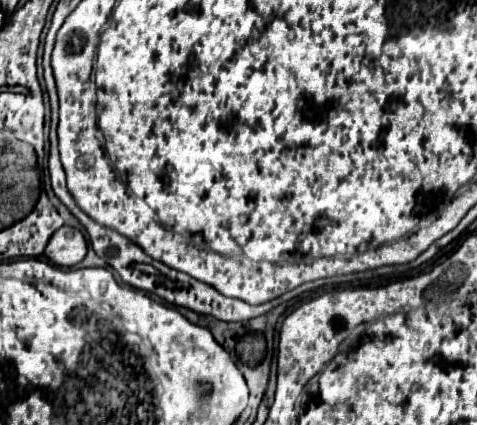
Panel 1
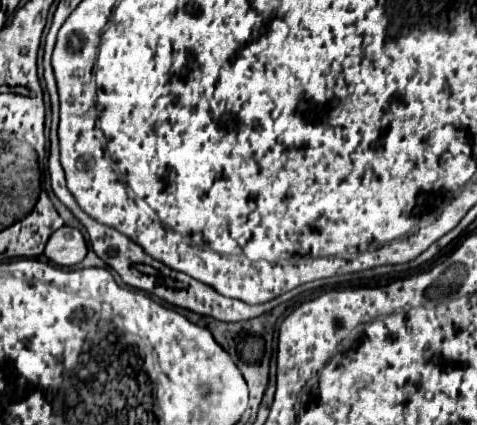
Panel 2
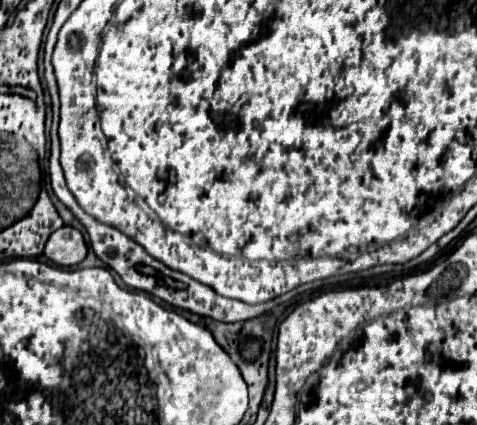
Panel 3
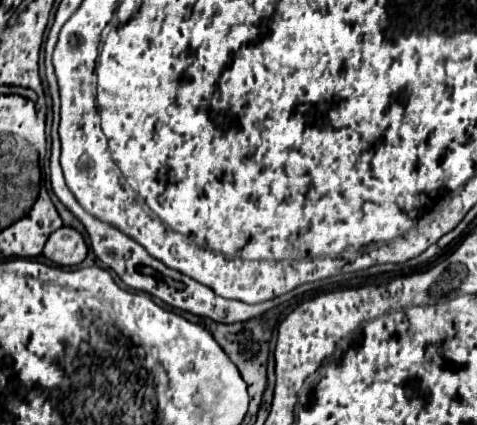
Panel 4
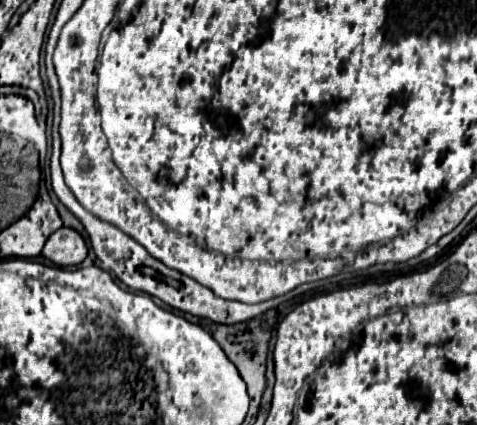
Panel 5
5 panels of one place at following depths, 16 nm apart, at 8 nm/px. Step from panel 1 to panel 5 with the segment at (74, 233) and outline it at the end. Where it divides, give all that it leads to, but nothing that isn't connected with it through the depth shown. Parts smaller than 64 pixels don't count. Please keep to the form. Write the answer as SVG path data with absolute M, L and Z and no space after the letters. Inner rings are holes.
M66 226L56 230L42 250L42 256L54 262L56 266L76 266L86 258L86 254L88 248L84 238L74 228Z

